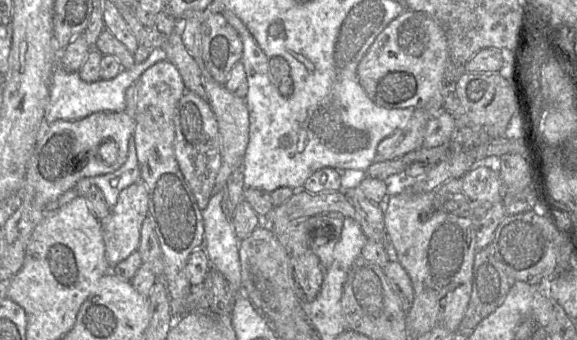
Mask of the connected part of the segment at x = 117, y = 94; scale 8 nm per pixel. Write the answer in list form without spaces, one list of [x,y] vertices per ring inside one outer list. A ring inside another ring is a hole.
[[[154,47],[149,57],[142,63],[134,63],[129,69],[122,68],[112,79],[99,79],[94,82],[83,81],[78,72],[67,72],[59,63],[59,55],[52,74],[52,85],[48,108],[44,120],[49,124],[59,120],[79,120],[96,112],[122,112],[126,109],[125,93],[140,75],[158,61],[166,60],[166,53],[160,47]]]

